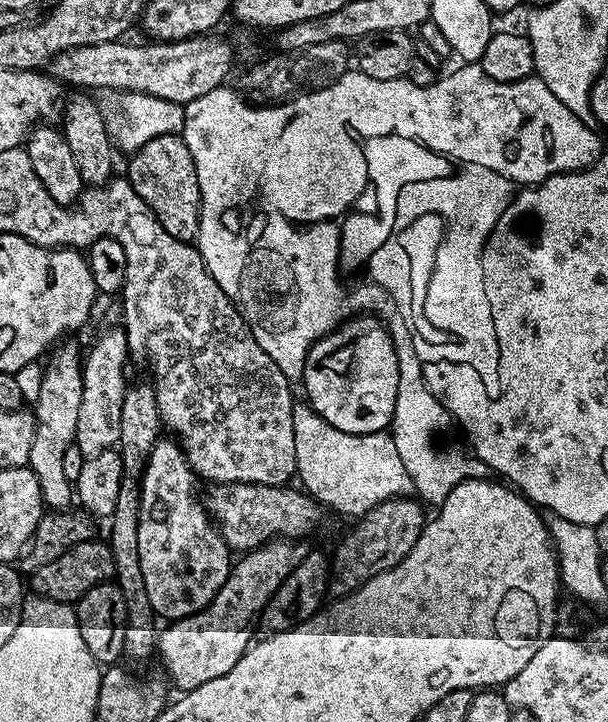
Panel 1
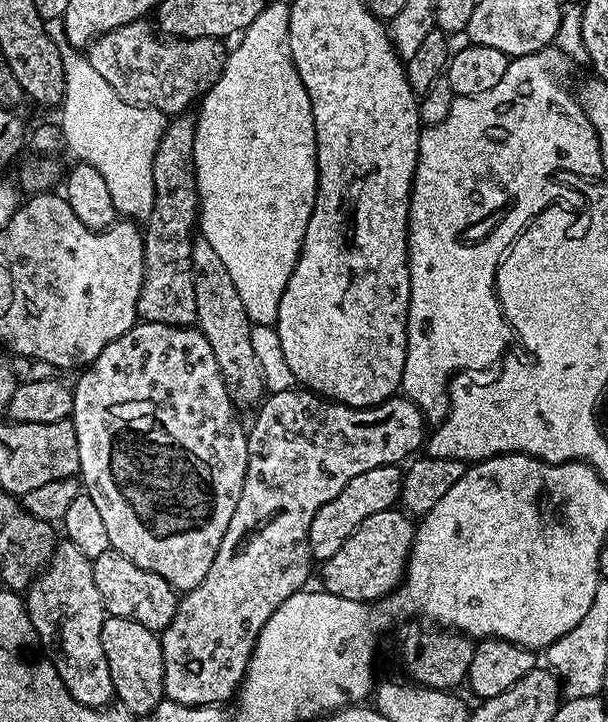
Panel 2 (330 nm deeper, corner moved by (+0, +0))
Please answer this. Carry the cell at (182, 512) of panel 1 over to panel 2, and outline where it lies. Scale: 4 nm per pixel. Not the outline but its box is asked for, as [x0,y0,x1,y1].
[70,322,248,593]

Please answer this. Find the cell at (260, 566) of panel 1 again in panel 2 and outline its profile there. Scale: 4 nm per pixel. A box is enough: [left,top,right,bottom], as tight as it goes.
[308,464,404,562]

